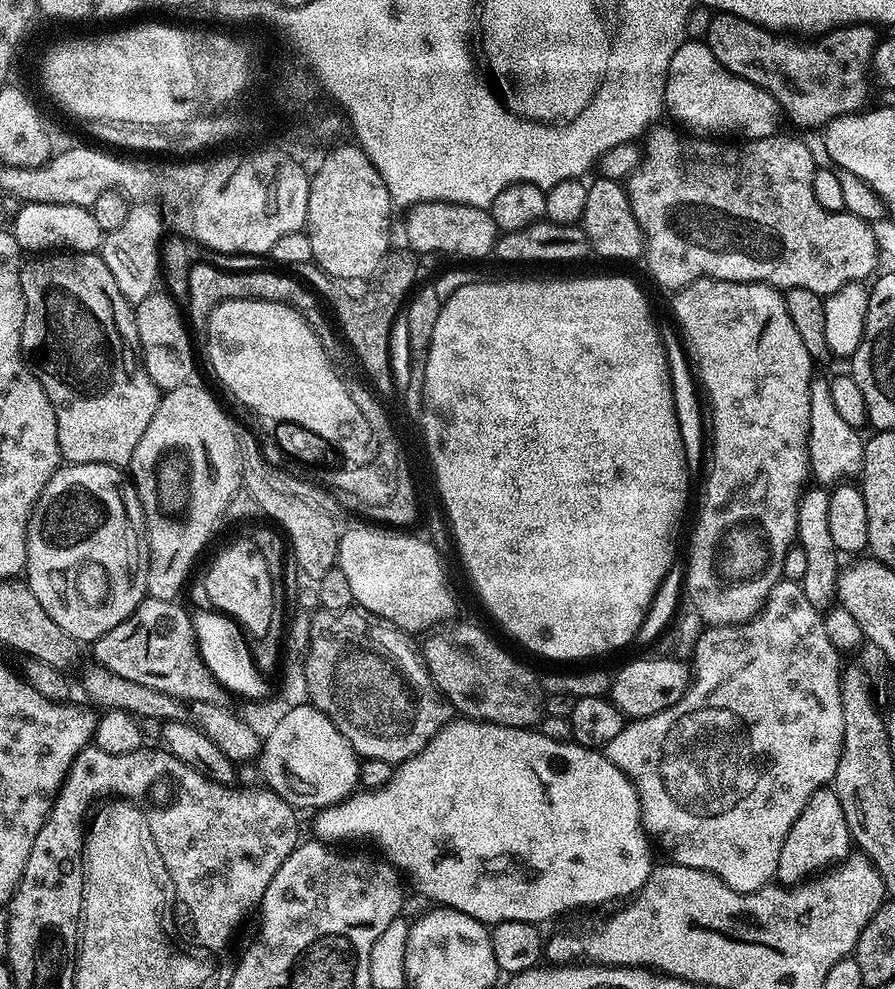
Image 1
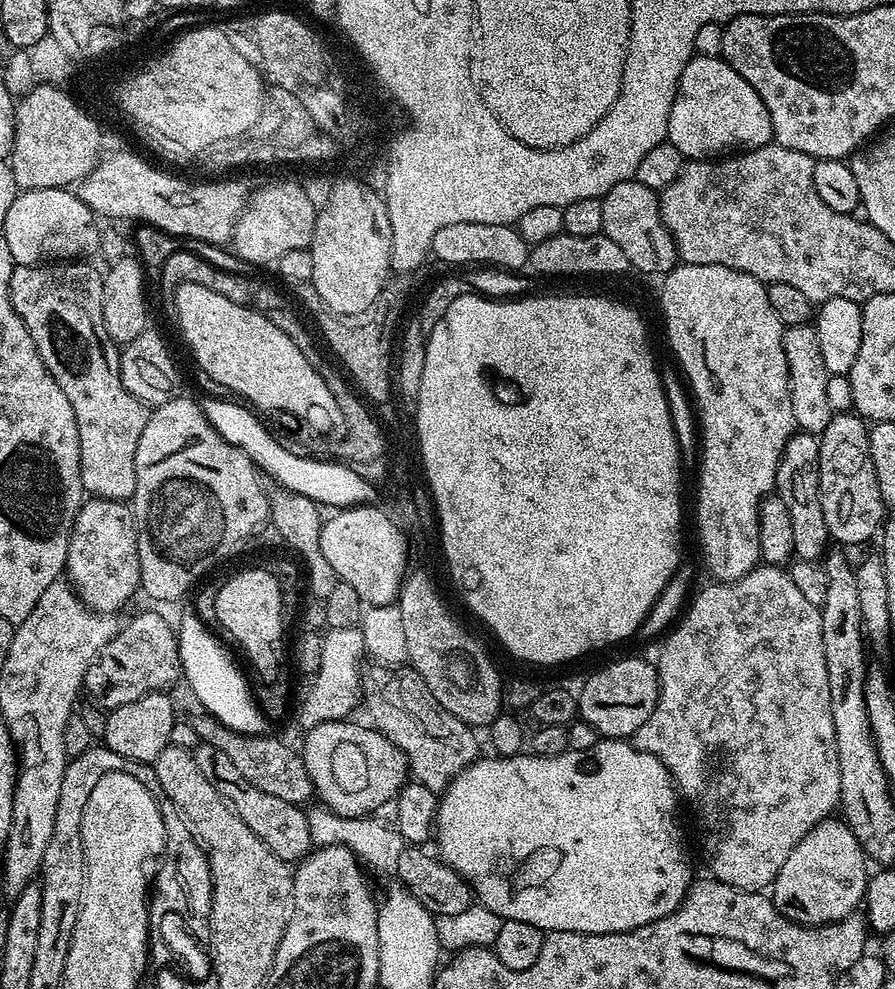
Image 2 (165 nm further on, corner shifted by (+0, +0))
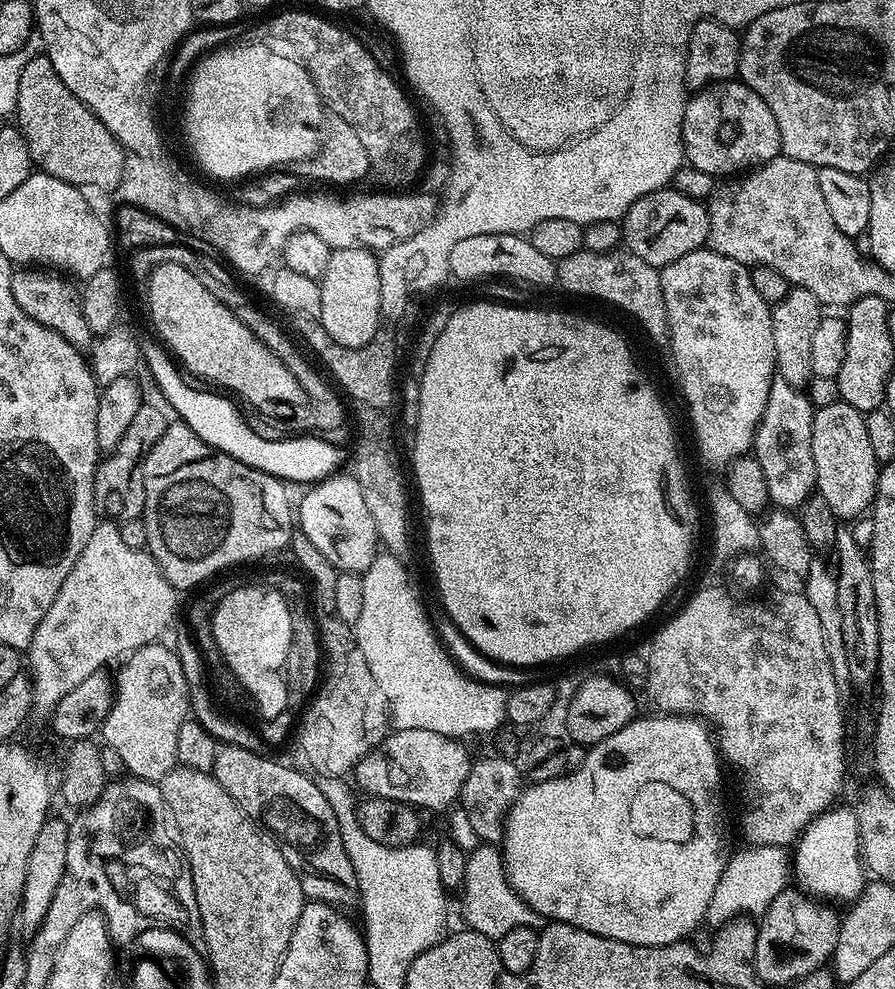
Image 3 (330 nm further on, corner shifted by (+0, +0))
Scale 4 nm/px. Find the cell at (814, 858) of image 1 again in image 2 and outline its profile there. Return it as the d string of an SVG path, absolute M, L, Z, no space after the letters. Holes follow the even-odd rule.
M843 819L819 820L790 850L790 858L782 862L782 870L778 870L770 889L770 899L784 917L796 924L833 924L861 907L870 879L868 868L870 864L858 838L854 838Z

